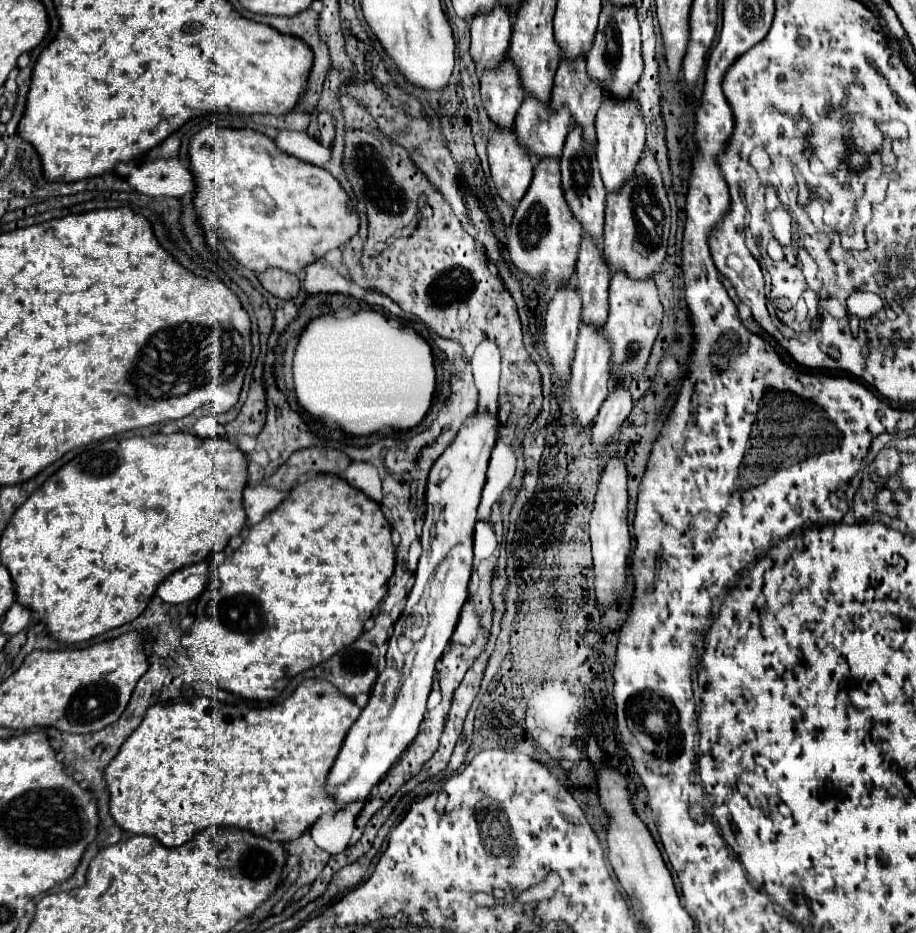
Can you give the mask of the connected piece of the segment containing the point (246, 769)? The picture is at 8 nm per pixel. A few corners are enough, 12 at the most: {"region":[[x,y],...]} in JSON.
{"region":[[151,707],[105,771],[119,827],[271,841],[333,811],[361,707]]}

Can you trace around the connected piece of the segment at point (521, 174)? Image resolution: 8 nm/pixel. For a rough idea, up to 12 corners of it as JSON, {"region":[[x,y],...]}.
{"region":[[509,135],[489,137],[491,175],[499,195],[517,205],[537,159]]}

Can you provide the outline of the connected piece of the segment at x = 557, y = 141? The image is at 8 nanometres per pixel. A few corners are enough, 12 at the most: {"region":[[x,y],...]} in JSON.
{"region":[[523,99],[515,133],[541,157],[559,157],[569,111]]}

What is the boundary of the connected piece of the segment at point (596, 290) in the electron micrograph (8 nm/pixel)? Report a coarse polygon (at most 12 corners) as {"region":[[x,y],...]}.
{"region":[[589,235],[577,259],[581,317],[595,327],[609,313],[611,271]]}

